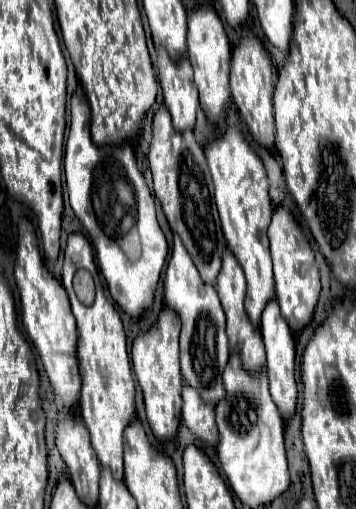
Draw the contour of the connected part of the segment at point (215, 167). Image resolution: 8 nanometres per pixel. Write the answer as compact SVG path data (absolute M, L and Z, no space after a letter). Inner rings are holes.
M230 126L224 132L224 136L220 136L218 140L212 140L210 144L206 144L204 154L206 154L208 168L214 180L214 198L216 198L216 208L220 214L220 224L222 224L228 250L236 256L238 264L242 266L246 274L248 290L246 290L244 308L254 330L258 330L260 314L266 302L274 298L274 276L272 276L270 248L266 238L266 230L268 230L274 208L268 196L266 170L262 160L244 140L242 132L234 126Z

